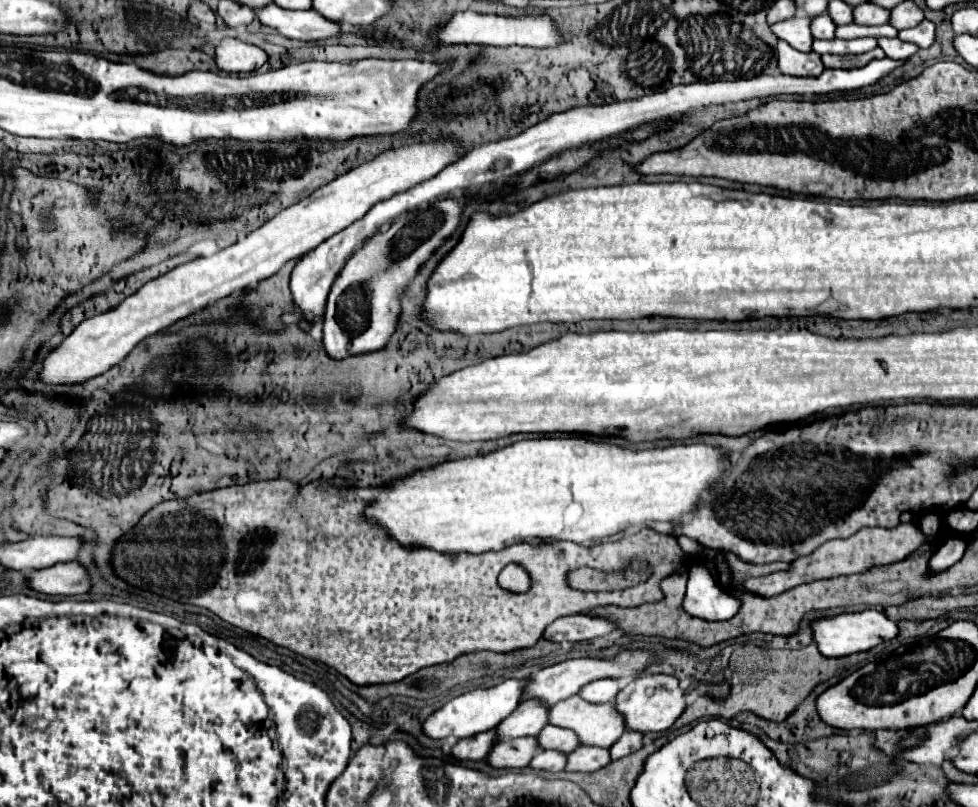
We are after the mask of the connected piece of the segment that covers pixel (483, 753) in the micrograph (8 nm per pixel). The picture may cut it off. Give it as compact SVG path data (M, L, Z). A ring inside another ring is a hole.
M494 730L490 732L482 732L482 734L476 734L476 736L470 736L470 738L464 738L464 740L458 740L450 754L458 760L482 760L490 754L494 746Z

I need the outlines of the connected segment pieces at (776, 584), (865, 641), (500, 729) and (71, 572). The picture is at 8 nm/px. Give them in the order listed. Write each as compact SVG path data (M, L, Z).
M900 522L894 528L862 528L850 538L824 542L824 546L820 546L812 554L796 558L794 562L790 562L790 570L772 572L772 574L760 576L760 578L748 578L742 586L756 596L772 598L790 588L796 588L798 584L814 582L814 580L822 580L822 578L834 578L834 576L842 576L842 574L866 572L874 566L894 564L902 558L908 558L912 554L912 550L918 550L918 546L924 546L924 540L928 540L928 538L926 538L926 534L922 534L922 530L916 522Z
M878 610L846 612L846 614L838 614L838 616L830 616L830 618L820 618L820 620L814 620L810 624L810 628L814 634L814 642L818 644L818 650L830 658L840 658L840 656L870 650L876 644L880 644L884 640L892 640L898 634L898 626Z
M530 698L530 702L522 702L512 714L510 718L502 720L496 726L496 740L506 740L506 738L520 738L520 736L538 736L538 730L542 730L542 726L546 726L546 714L550 712L550 706L542 706L542 702L534 702L534 698Z
M60 562L50 568L34 570L28 576L28 586L42 594L84 594L92 588L90 572L80 562Z

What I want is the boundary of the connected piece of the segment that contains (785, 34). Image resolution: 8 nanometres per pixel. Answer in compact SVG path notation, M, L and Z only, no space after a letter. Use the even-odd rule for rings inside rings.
M794 16L784 22L772 24L772 32L780 38L786 40L792 48L800 52L810 52L812 50L812 32L810 32L810 18L808 16Z

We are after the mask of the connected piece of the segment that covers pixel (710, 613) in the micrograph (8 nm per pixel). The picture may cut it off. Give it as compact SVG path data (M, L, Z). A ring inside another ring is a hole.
M694 566L688 572L688 590L684 610L702 620L728 620L738 614L740 598L724 592L704 566Z

